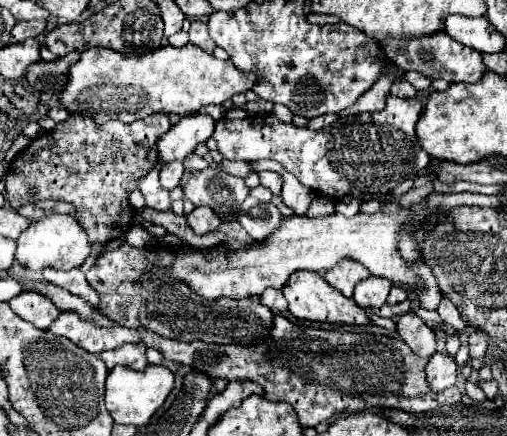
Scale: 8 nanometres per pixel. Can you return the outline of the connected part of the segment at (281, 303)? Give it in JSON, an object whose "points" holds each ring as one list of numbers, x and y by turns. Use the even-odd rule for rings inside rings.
{"points":[[268,288,266,292,262,292,260,296,262,304,266,304,274,314,286,314,288,312,288,302,284,298,284,294,276,288]]}

